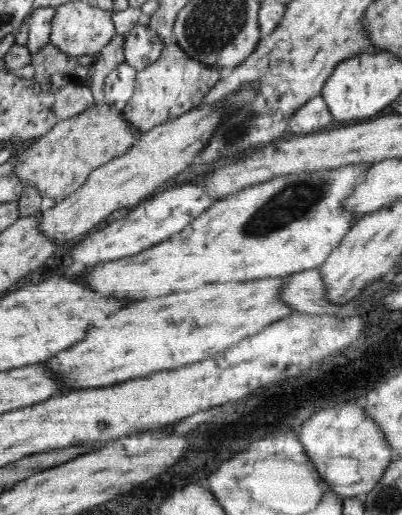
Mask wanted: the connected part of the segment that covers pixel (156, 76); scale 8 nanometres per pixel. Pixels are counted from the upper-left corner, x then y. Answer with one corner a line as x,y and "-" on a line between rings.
173,35
172,43
165,45
161,55
145,69
137,72
133,95
127,104
122,106
123,118
138,133
148,132
197,108
209,93
209,89
213,89
213,85
223,77
223,73
226,72
187,57

